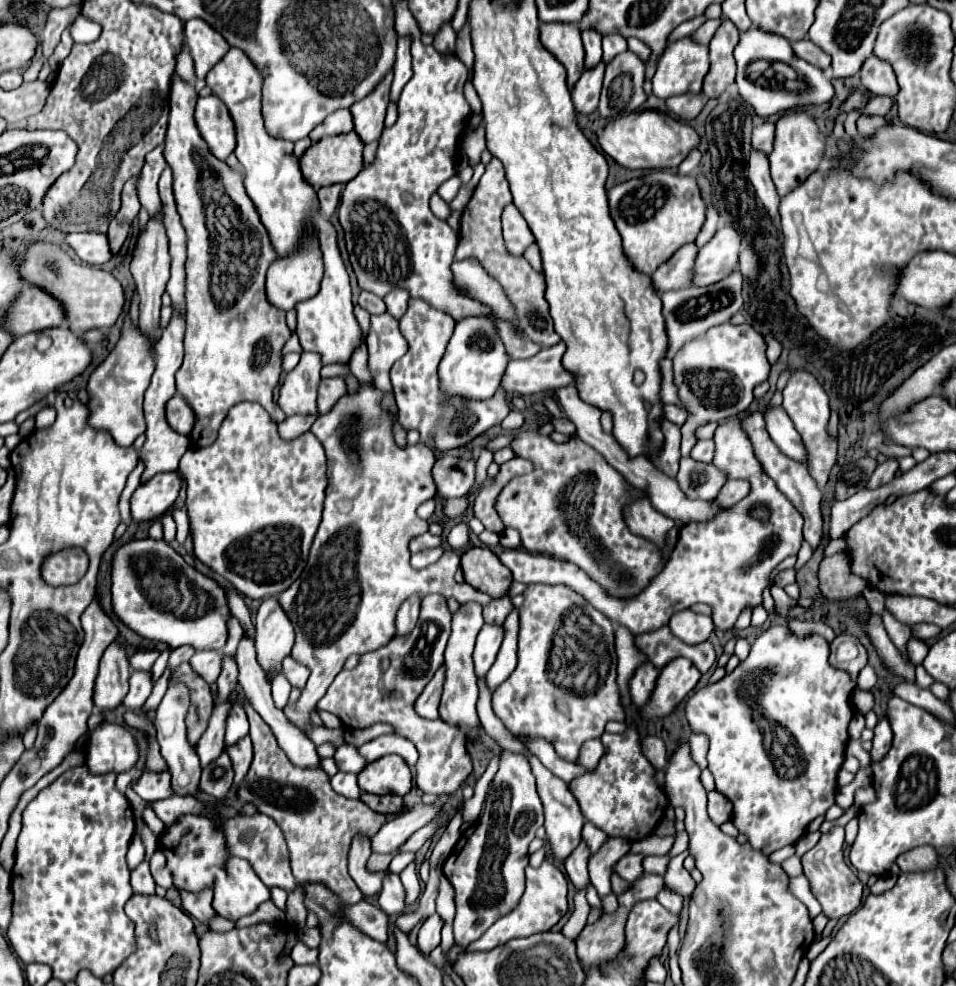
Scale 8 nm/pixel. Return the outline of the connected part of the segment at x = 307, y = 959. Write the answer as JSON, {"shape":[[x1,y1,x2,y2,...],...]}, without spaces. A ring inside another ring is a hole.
{"shape":[[299,941,299,945,295,945,295,949,291,951,291,959,295,963,313,963,313,951]]}

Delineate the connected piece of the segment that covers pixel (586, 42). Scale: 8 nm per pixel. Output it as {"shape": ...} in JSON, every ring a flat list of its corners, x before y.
{"shape":[[583,31,583,47,585,47,585,69,593,69,601,63,601,35,595,31]]}

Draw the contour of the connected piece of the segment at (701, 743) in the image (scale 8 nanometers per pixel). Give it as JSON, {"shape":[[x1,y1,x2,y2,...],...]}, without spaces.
{"shape":[[693,733,689,743,691,743,691,757,693,757,693,761,699,765,700,769,707,768,708,738,705,735]]}

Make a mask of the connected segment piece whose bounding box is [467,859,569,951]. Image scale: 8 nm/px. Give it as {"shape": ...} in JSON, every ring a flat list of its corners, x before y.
{"shape":[[545,859,543,865,537,869,527,867,525,875,527,875,527,889,525,889,519,905,511,913,507,913,499,921,495,921,477,941,473,941,467,947,467,951,489,951,489,949,495,949,497,945,505,945,513,937,529,937,535,933,549,931,565,915,569,881,567,881,567,877,563,877,559,867,551,859]]}

